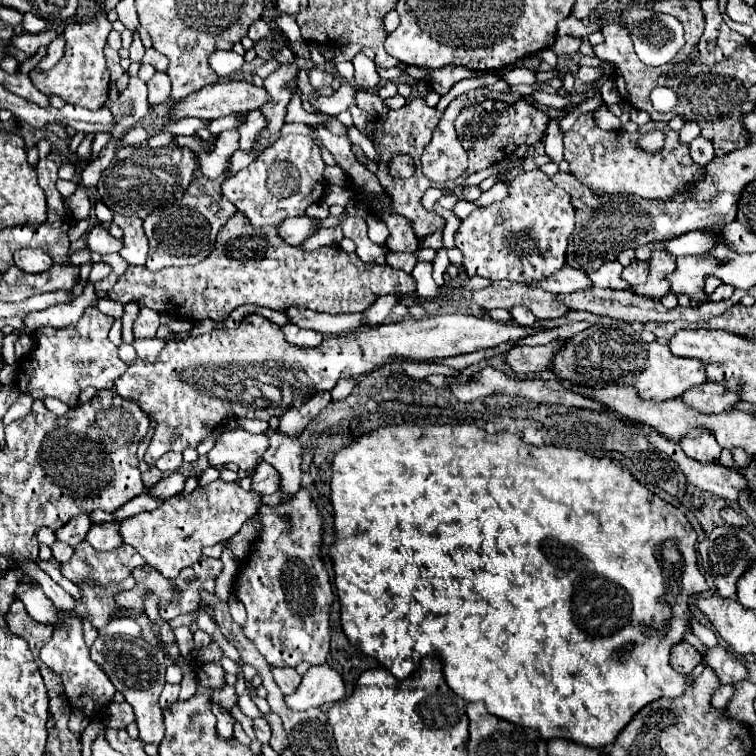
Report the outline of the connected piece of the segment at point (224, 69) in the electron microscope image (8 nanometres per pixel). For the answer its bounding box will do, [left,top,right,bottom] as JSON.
[210,50,244,78]

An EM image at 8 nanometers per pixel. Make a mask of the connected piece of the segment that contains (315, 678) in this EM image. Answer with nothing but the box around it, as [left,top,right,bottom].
[284,664,346,712]

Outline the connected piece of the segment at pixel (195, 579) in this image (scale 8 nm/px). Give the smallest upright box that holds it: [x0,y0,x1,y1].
[160,556,222,620]

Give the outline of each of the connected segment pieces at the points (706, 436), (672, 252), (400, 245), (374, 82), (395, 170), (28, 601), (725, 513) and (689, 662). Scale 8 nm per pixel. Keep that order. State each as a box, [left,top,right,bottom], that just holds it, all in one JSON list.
[[678,430,722,464],[664,230,716,258],[380,212,418,252],[352,54,380,90],[390,156,414,176],[18,588,58,622],[720,506,748,526],[670,642,698,676]]

